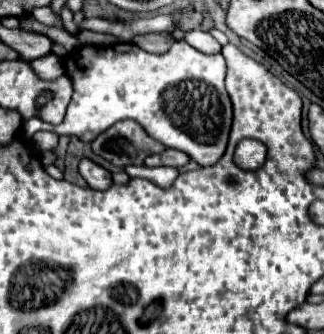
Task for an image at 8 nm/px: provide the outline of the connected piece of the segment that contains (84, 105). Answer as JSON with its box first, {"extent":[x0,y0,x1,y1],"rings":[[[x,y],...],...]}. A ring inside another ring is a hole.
{"extent":[20,28,232,166],"rings":[[[174,28],[172,34],[176,42],[164,54],[146,52],[132,42],[124,42],[124,47],[122,44],[106,48],[84,45],[66,54],[62,62],[66,76],[72,78],[74,94],[64,120],[58,126],[46,124],[38,117],[24,120],[20,136],[30,144],[38,130],[50,130],[92,142],[112,124],[130,118],[136,120],[148,136],[168,148],[186,152],[200,166],[216,164],[226,150],[232,122],[232,102],[224,88],[224,56],[198,52],[188,42],[178,40],[184,38],[182,28]],[[82,60],[86,61],[84,66],[81,66]]]}

